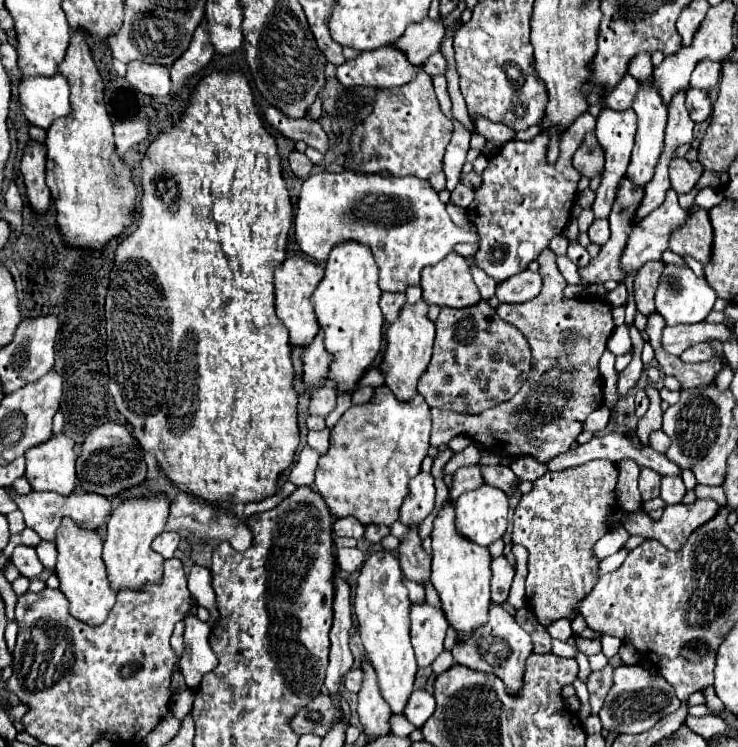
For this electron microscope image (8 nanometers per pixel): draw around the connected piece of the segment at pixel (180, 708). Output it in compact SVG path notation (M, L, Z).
M189 688L178 694L171 703L171 710L174 717L182 720L193 708L194 698Z

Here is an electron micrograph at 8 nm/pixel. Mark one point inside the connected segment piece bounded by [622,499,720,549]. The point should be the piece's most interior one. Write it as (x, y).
(678, 521)

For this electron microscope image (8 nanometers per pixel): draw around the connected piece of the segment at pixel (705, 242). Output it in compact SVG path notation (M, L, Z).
M692 205L690 209L692 209L692 215L688 223L672 231L670 249L678 255L690 255L702 265L706 265L712 253L712 225L706 209L698 205Z

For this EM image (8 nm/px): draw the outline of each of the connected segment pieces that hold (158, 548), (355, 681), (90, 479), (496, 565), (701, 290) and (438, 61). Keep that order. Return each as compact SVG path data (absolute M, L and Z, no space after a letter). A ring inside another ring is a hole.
M160 533L160 535L154 539L152 549L154 549L156 553L160 553L164 559L170 559L170 557L174 555L176 547L178 547L178 541L180 541L178 533Z
M350 669L346 673L346 689L352 691L352 693L358 693L360 691L360 685L362 685L362 679L364 679L362 669Z
M104 423L88 433L82 443L80 457L76 459L76 475L84 491L98 493L106 497L120 495L122 491L136 487L146 481L146 461L144 449L132 439L130 431L116 423Z
M498 557L492 561L492 601L502 605L508 599L508 591L514 579L514 567L506 557Z
M664 263L664 271L660 275L660 283L656 289L656 311L666 319L668 325L682 323L698 323L708 317L716 303L716 291L712 291L710 283L704 277L696 277L690 267L678 263Z
M436 53L436 55L432 55L428 61L422 63L422 69L424 69L428 75L444 75L444 71L446 71L446 59L444 59L440 53Z

